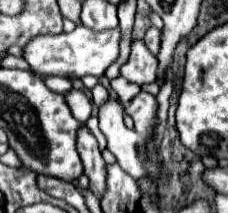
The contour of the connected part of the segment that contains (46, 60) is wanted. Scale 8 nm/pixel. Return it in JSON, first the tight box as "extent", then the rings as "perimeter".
{"extent":[24,24,122,78],"perimeter":[[[82,24],[76,26],[74,32],[58,34],[58,36],[36,36],[28,42],[24,48],[24,58],[30,64],[30,68],[38,74],[54,74],[54,76],[76,76],[82,78],[84,74],[92,74],[96,78],[104,76],[106,68],[116,62],[120,56],[120,40],[122,30],[112,28],[108,32],[90,32],[90,28],[84,28]]]}

